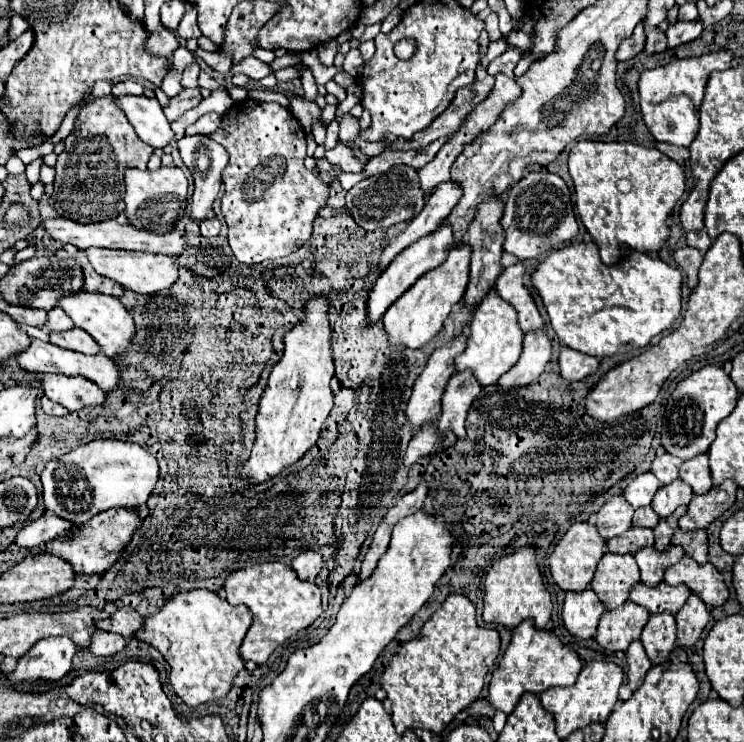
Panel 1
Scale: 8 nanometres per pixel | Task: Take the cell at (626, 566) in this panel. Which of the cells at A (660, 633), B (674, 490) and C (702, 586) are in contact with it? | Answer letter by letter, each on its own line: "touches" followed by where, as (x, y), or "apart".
A: apart
B: apart
C: apart

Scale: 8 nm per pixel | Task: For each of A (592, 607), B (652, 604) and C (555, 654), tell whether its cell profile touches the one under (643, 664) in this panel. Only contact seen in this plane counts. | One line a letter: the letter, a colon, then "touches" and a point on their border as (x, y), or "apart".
A: apart
B: apart
C: apart

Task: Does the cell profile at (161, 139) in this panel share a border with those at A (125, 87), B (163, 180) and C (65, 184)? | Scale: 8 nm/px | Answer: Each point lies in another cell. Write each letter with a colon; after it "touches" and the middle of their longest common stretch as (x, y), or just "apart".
A: touches (130, 95)
B: apart
C: touches (133, 125)

